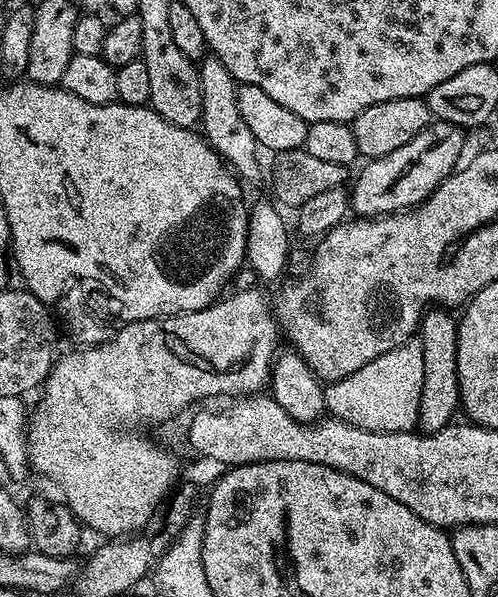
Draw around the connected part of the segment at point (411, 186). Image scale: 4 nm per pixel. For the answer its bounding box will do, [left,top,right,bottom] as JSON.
[351,121,466,217]

